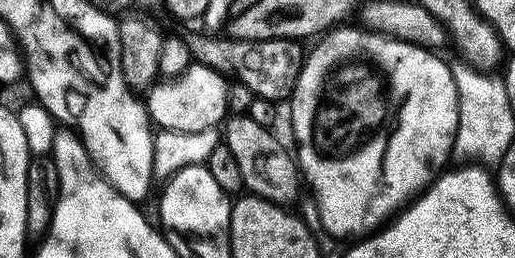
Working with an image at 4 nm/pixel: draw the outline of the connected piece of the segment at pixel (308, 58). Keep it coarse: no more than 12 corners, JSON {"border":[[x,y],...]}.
{"border":[[345,24],[287,105],[326,235],[454,157],[446,59]]}

